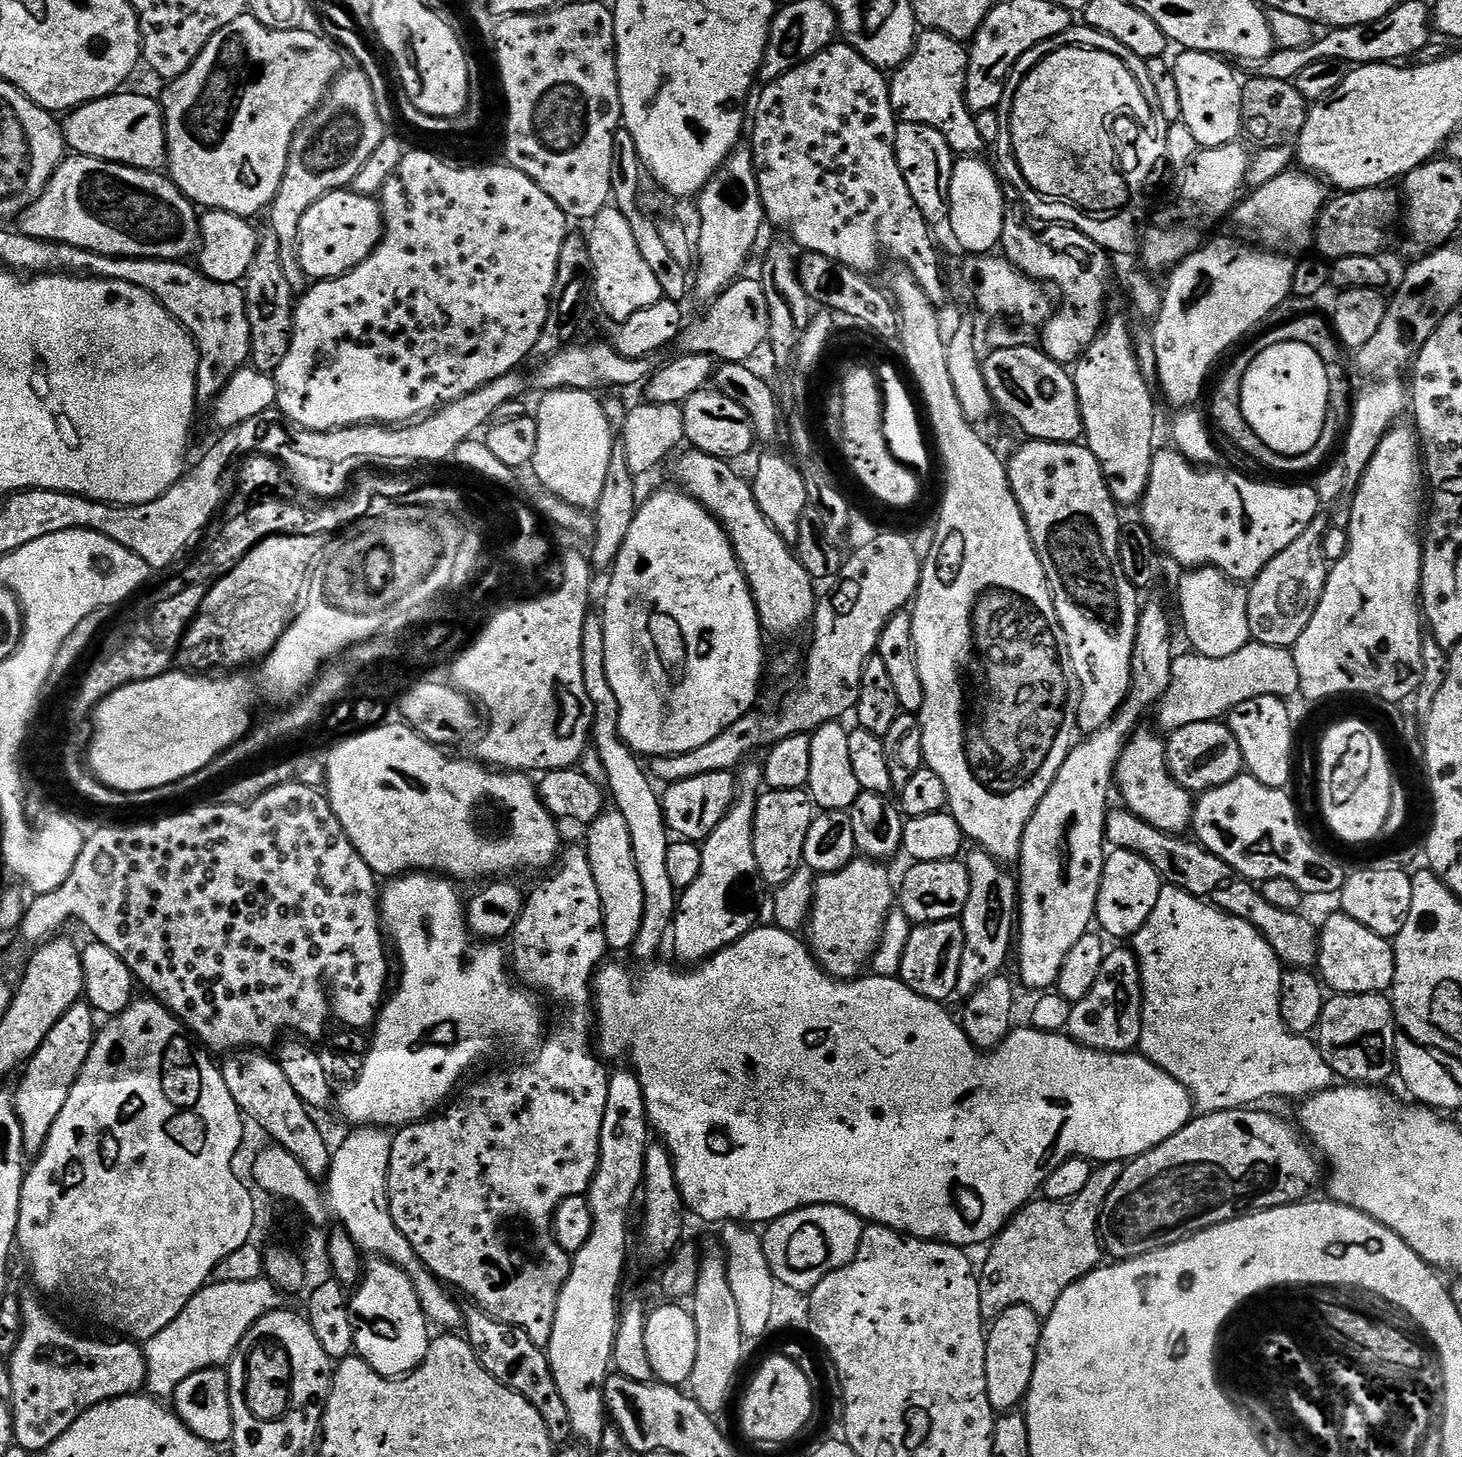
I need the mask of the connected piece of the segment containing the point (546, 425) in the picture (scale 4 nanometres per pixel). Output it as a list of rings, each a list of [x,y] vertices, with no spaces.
[[[559,388],[539,397],[540,409],[534,412],[538,426],[538,446],[530,465],[536,471],[536,480],[544,492],[553,492],[558,498],[585,510],[595,509],[614,443],[614,429],[606,418],[603,403],[591,392]]]

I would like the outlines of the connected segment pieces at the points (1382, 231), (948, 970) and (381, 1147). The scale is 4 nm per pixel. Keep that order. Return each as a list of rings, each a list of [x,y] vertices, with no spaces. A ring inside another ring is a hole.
[[[1395,187],[1363,188],[1357,192],[1340,192],[1329,199],[1316,219],[1314,248],[1323,259],[1331,262],[1357,254],[1380,256],[1392,240],[1392,227],[1402,216],[1402,196]]]
[[[959,919],[913,927],[905,952],[902,954],[899,979],[922,998],[948,1002],[957,995],[958,970],[962,970],[962,950],[966,946],[966,934]]]
[[[356,1126],[352,1133],[340,1144],[340,1149],[332,1152],[332,1166],[328,1169],[326,1185],[328,1184],[328,1208],[341,1220],[342,1231],[349,1236],[356,1247],[364,1254],[375,1254],[381,1260],[391,1260],[412,1280],[414,1290],[418,1294],[418,1302],[422,1306],[424,1316],[429,1325],[440,1327],[440,1330],[460,1330],[464,1326],[464,1308],[452,1301],[447,1287],[436,1279],[436,1275],[418,1258],[414,1246],[406,1242],[406,1238],[394,1226],[394,1218],[390,1214],[388,1205],[388,1167],[390,1166],[390,1150],[392,1149],[392,1136],[379,1126]]]

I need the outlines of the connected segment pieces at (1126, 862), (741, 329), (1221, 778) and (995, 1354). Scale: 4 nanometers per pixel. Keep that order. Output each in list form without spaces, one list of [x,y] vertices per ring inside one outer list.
[[[1121,848],[1109,851],[1104,862],[1100,889],[1096,899],[1094,920],[1098,928],[1100,924],[1099,931],[1108,938],[1135,936],[1138,930],[1142,930],[1146,918],[1154,914],[1154,906],[1158,906],[1158,894],[1161,887],[1162,881],[1158,870],[1154,870],[1154,866],[1146,862],[1146,858]]]
[[[737,278],[727,290],[707,305],[700,320],[687,325],[682,333],[683,351],[691,354],[697,352],[703,356],[711,356],[720,362],[729,364],[743,364],[751,361],[751,356],[769,343],[768,327],[770,314],[768,313],[766,290],[761,281]]]
[[[1220,720],[1210,722],[1190,722],[1190,726],[1182,726],[1174,730],[1166,740],[1168,750],[1168,769],[1186,791],[1193,794],[1203,794],[1212,788],[1222,786],[1226,782],[1236,779],[1244,768],[1244,755],[1238,746],[1238,738],[1229,730],[1227,723]]]
[[[1010,1306],[991,1321],[986,1332],[986,1394],[993,1412],[1009,1413],[1025,1403],[1041,1335],[1042,1318],[1030,1306]]]

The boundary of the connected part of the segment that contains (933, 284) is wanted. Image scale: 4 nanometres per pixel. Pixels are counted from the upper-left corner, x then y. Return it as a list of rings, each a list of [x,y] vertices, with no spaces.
[[[921,31],[916,37],[916,46],[912,49],[912,56],[900,68],[891,73],[892,76],[892,100],[888,97],[888,84],[884,81],[885,73],[879,68],[875,68],[862,54],[858,54],[856,48],[850,47],[846,42],[833,42],[829,48],[822,50],[814,58],[805,60],[794,70],[782,74],[776,80],[767,81],[763,85],[764,89],[755,97],[756,117],[751,117],[750,132],[752,128],[752,144],[750,151],[752,161],[756,167],[756,177],[758,178],[758,190],[762,198],[764,214],[769,225],[773,224],[776,228],[785,228],[789,232],[791,243],[796,248],[804,252],[822,254],[830,258],[833,264],[841,264],[843,268],[848,268],[852,272],[861,274],[873,274],[880,268],[880,259],[884,252],[888,256],[893,256],[896,260],[901,260],[903,267],[920,284],[922,290],[926,292],[926,298],[937,306],[943,305],[942,302],[947,298],[948,292],[944,289],[944,276],[940,273],[940,256],[936,253],[936,244],[932,241],[930,221],[918,210],[918,202],[914,202],[914,194],[910,194],[910,186],[906,186],[906,178],[898,166],[896,157],[896,126],[898,121],[905,124],[921,124],[930,126],[946,138],[946,142],[951,146],[953,153],[959,154],[964,158],[976,158],[985,151],[986,146],[982,142],[982,134],[978,134],[975,115],[968,109],[968,103],[964,97],[966,90],[966,78],[968,77],[968,48],[961,41],[950,38],[941,32]]]

